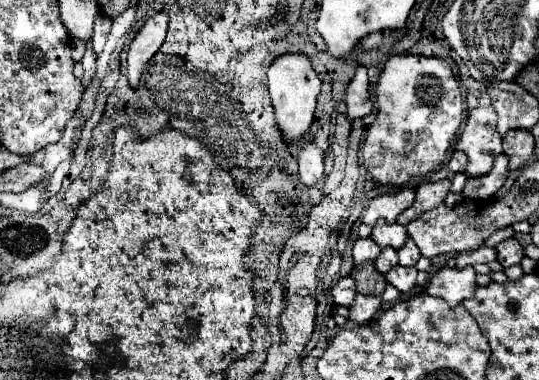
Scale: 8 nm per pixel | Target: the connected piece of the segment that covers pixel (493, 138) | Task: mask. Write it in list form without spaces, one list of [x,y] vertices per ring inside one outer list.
[[[492,105],[476,107],[468,113],[456,149],[464,151],[468,157],[464,171],[468,177],[486,175],[492,169],[494,157],[502,153],[502,137],[496,131],[496,113]]]

